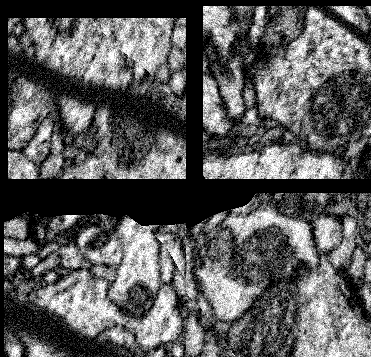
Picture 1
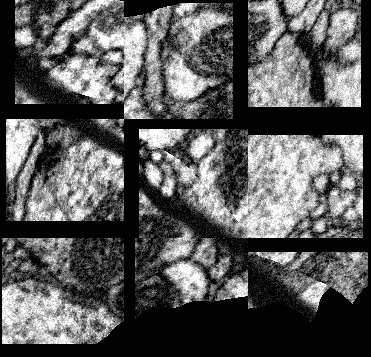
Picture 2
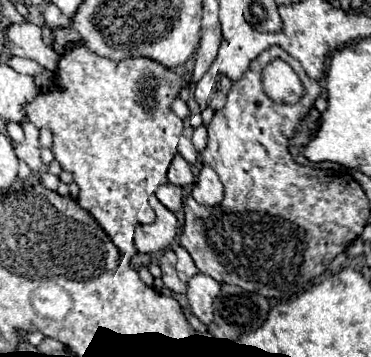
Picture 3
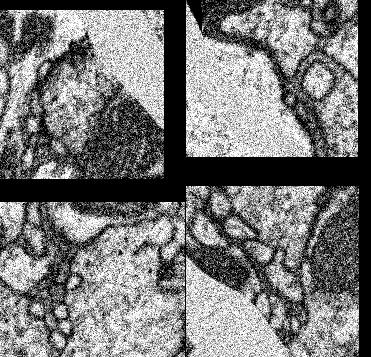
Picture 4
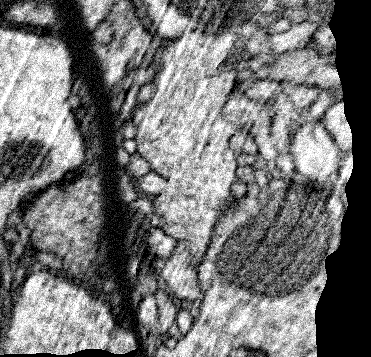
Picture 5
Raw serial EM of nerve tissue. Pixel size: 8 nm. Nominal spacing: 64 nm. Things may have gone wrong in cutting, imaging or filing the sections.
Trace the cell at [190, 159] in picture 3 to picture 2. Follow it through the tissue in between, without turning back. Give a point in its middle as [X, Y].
[168, 189]

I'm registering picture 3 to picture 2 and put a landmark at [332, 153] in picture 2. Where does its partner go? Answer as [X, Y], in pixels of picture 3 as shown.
[24, 103]

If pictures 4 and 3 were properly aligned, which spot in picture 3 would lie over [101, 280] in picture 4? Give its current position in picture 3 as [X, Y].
[148, 109]

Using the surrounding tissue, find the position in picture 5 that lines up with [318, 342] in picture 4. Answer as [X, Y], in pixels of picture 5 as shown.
[209, 335]

